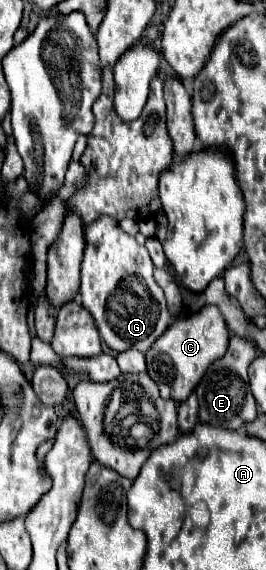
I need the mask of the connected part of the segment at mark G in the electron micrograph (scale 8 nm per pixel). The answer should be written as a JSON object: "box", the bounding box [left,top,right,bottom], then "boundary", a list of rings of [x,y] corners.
{"box":[79,216,171,352],"boundary":[[[101,216],[85,228],[79,302],[93,314],[101,338],[115,352],[129,348],[147,352],[171,324],[163,290],[153,278],[153,262],[147,248],[139,246],[137,240],[125,234],[109,216]]]}

